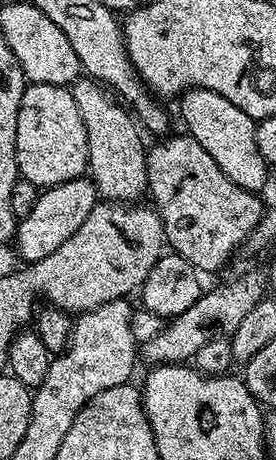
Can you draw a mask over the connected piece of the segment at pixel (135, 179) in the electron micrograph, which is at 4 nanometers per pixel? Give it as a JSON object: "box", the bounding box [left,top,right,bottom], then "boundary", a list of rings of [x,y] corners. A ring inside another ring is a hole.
{"box":[72,76,148,204],"boundary":[[[82,76],[73,83],[72,89],[74,91],[74,99],[76,104],[80,108],[80,120],[84,120],[84,128],[86,129],[86,135],[88,136],[88,160],[86,165],[88,167],[88,177],[91,182],[94,183],[94,187],[97,188],[99,195],[106,200],[117,200],[127,204],[134,204],[139,201],[138,198],[141,194],[145,195],[147,193],[146,189],[146,152],[148,149],[147,143],[142,143],[142,138],[144,139],[143,131],[140,129],[137,122],[134,120],[134,115],[126,109],[125,105],[107,87],[103,86],[102,83],[94,81],[93,78],[89,76]]]}

